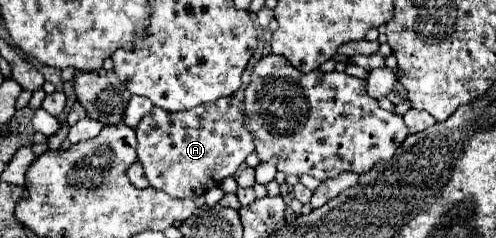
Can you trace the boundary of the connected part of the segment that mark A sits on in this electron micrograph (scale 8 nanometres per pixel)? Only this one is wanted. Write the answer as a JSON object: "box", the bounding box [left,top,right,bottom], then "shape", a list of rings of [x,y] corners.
{"box":[136,96,254,198],"shape":[[[236,96],[220,98],[208,106],[196,106],[184,110],[184,114],[168,114],[168,110],[152,108],[136,126],[138,136],[138,160],[144,166],[146,178],[152,188],[164,190],[172,198],[196,198],[208,188],[218,186],[226,176],[232,176],[238,166],[254,152],[254,136],[244,128],[244,104]]]}

